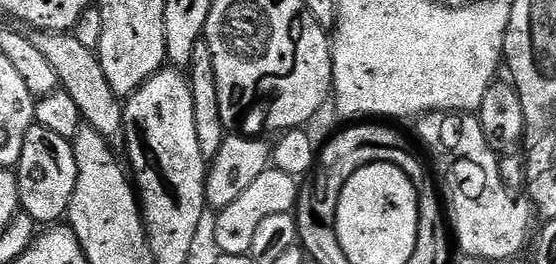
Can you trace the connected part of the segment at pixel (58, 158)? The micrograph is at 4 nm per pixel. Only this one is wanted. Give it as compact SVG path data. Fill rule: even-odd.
M32 125L29 135L25 135L25 147L21 147L17 176L22 212L28 213L43 227L54 226L66 218L73 187L77 187L77 159L68 138L49 131L49 127Z

